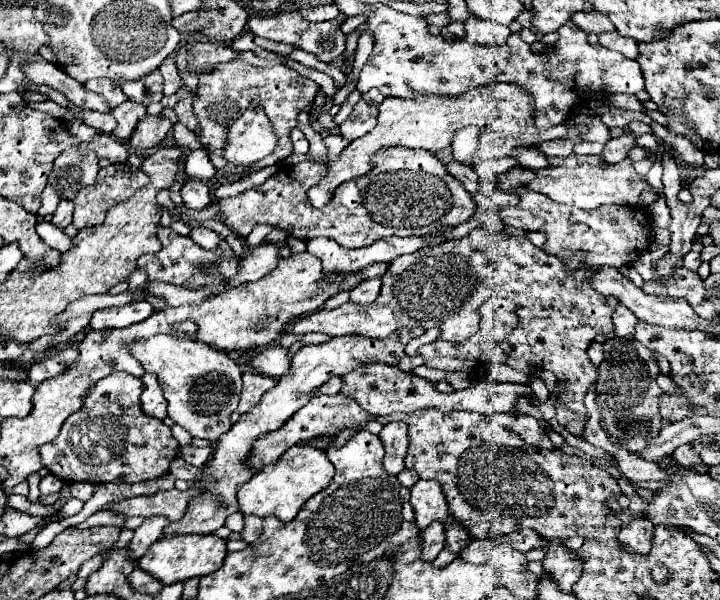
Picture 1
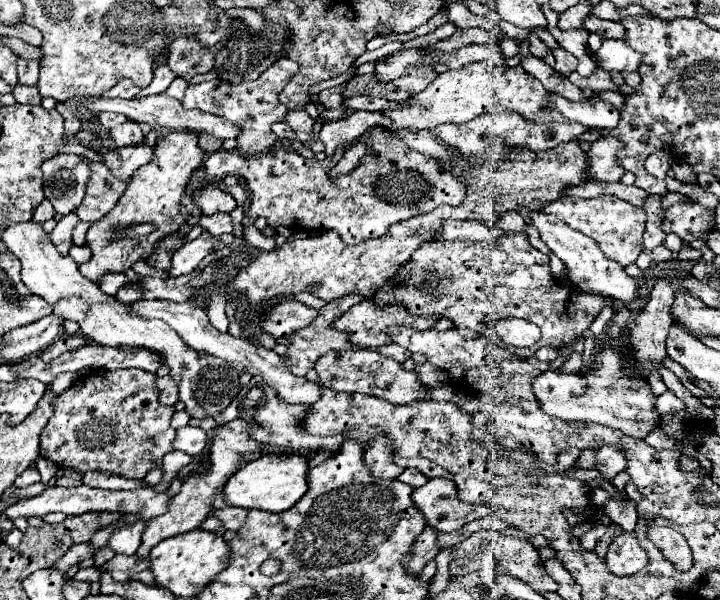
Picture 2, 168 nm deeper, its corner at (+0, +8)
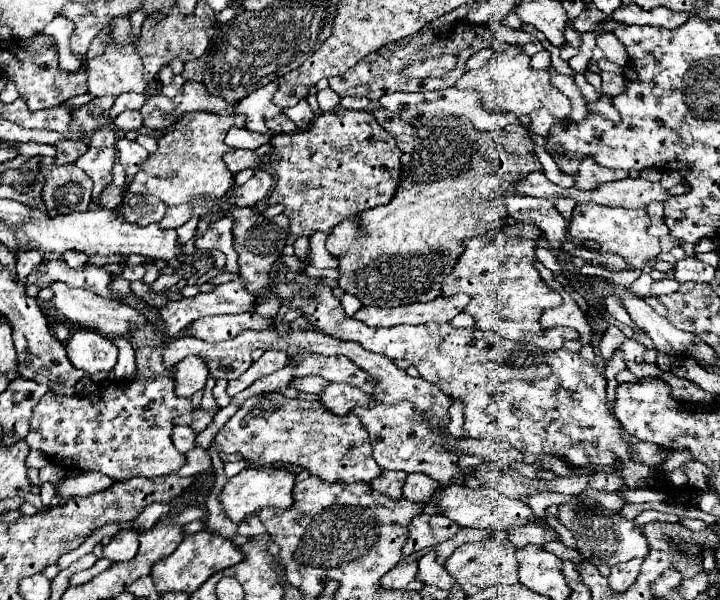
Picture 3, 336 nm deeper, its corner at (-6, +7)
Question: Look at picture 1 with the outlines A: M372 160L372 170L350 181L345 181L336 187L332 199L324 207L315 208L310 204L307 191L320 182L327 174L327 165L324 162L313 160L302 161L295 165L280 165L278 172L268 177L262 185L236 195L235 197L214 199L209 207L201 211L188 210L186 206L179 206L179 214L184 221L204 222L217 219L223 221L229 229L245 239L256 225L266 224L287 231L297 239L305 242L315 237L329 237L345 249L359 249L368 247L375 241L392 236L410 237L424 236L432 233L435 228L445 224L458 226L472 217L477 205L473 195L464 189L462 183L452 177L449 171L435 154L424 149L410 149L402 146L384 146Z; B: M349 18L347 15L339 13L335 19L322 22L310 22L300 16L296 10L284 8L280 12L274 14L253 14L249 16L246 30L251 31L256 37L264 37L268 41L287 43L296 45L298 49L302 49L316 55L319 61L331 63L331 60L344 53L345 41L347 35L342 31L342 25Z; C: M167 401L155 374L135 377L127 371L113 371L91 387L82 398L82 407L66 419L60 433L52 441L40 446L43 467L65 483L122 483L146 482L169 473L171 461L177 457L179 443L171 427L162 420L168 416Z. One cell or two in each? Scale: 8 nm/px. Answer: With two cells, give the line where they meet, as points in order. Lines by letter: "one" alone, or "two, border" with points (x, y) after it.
A: one
B: one
C: two, border (141, 378), (141, 410), (145, 414), (156, 416), (161, 420)

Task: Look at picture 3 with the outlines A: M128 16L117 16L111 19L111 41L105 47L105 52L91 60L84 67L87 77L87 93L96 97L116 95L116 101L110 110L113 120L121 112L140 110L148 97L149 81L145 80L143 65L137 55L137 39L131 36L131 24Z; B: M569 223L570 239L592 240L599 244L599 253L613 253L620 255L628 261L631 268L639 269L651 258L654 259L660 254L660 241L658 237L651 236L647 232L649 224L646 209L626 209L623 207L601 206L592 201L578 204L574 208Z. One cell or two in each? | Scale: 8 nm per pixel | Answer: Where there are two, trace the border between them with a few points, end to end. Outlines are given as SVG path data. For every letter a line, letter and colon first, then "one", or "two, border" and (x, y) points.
A: two, border (147, 94), (129, 91), (122, 92), (117, 97)
B: one

